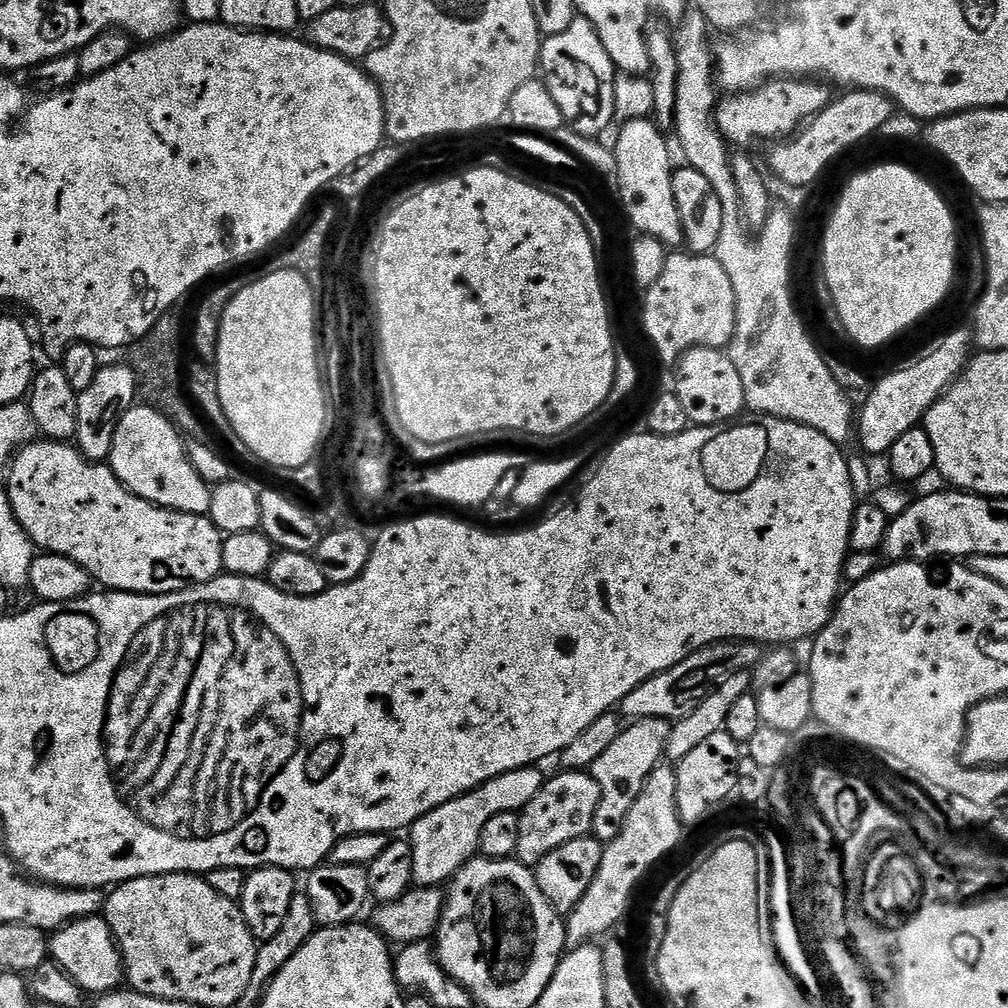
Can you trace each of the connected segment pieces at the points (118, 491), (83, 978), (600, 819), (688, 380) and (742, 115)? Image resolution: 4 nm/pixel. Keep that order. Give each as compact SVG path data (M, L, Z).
M40 438L33 443L25 444L16 453L10 465L6 483L8 485L8 497L12 503L12 512L18 518L22 530L26 530L26 534L32 539L33 545L45 553L53 556L65 556L74 562L78 562L78 566L86 569L92 576L93 581L105 589L113 592L139 592L142 596L161 596L171 592L180 592L183 588L191 588L193 585L205 584L208 580L213 580L215 576L221 575L224 567L222 560L224 536L211 518L195 516L189 512L174 512L170 508L157 508L149 500L138 498L117 478L114 470L107 463L87 460L80 453L80 449L71 443Z
M103 915L83 916L80 920L64 925L50 936L50 956L60 969L85 993L115 992L121 987L126 969L112 928Z
M662 718L633 720L620 731L618 738L614 738L614 743L608 747L606 754L602 754L602 758L598 758L598 762L592 764L590 771L594 782L598 782L598 790L600 791L598 810L594 814L594 826L591 830L591 835L595 839L607 842L618 838L618 834L626 822L626 814L630 814L634 802L638 802L638 794L642 794L642 786L646 782L646 778L650 778L650 774L656 769L657 764L665 759L664 751L666 750L666 742L670 738L671 729L672 724Z
M718 348L689 351L682 360L682 370L677 376L676 397L686 410L686 418L696 426L727 425L735 421L739 417L736 415L746 408L742 378L738 378L738 370L727 351Z
M773 78L747 92L725 95L716 109L716 125L732 146L748 146L744 144L756 144L759 140L779 142L793 135L830 103L830 95L823 86L812 78Z

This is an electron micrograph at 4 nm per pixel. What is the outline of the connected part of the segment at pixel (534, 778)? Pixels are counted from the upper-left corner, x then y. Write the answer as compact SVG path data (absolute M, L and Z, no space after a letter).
M536 766L510 770L415 820L410 829L415 883L420 886L440 886L443 880L444 883L451 881L479 853L482 826L486 826L486 822L490 822L490 818L499 812L519 813L532 801L534 794L542 790L546 776L540 770Z

